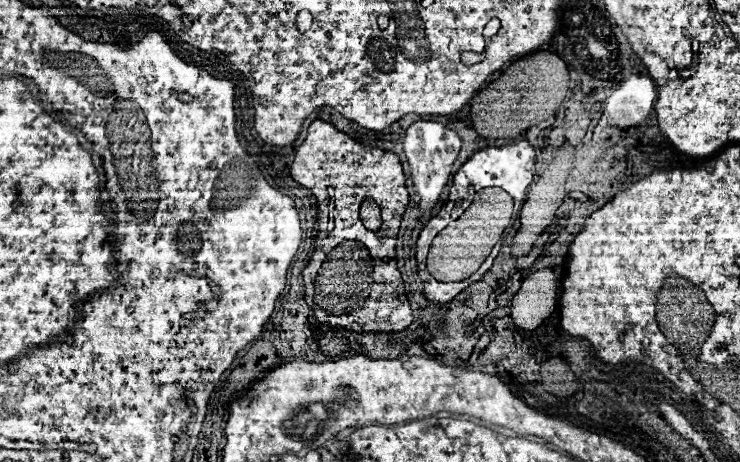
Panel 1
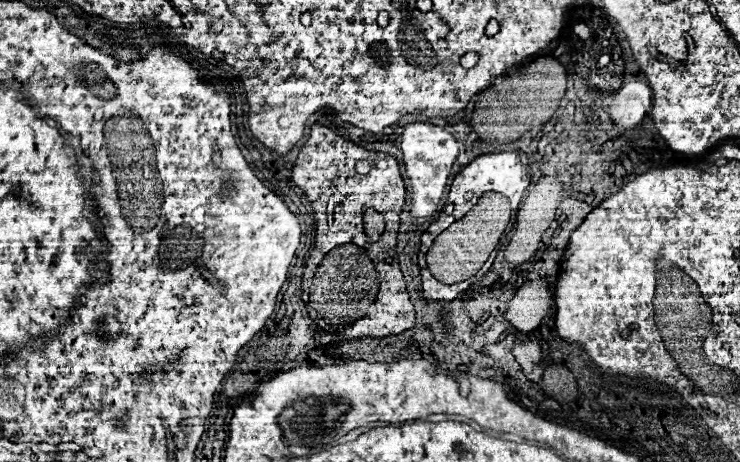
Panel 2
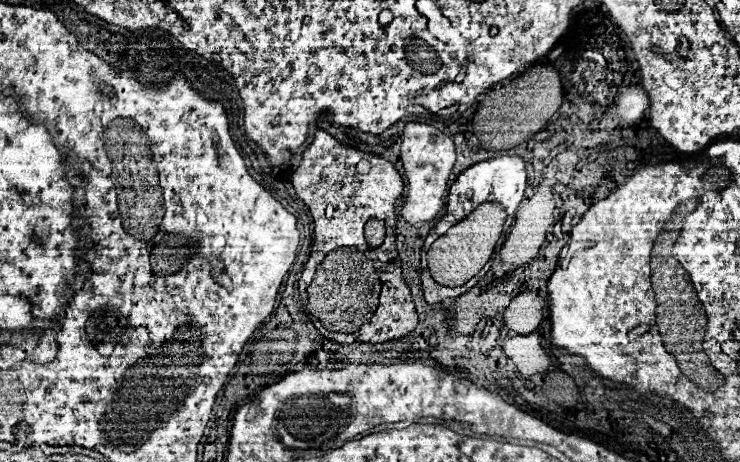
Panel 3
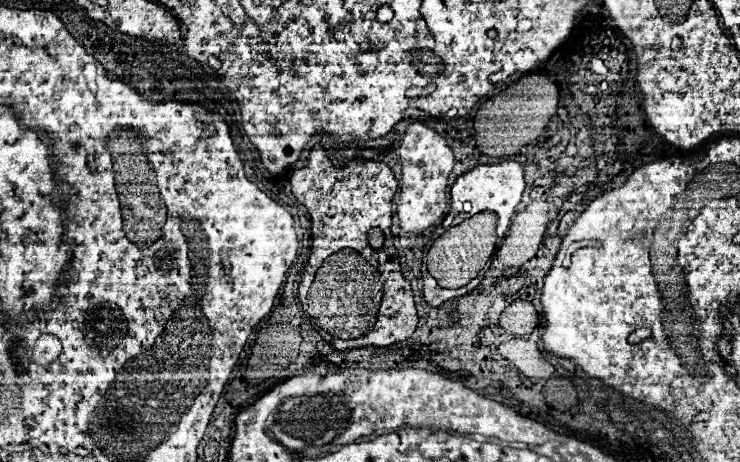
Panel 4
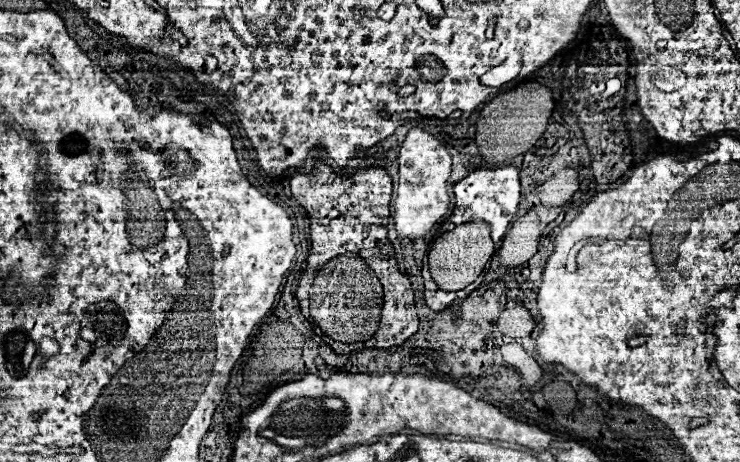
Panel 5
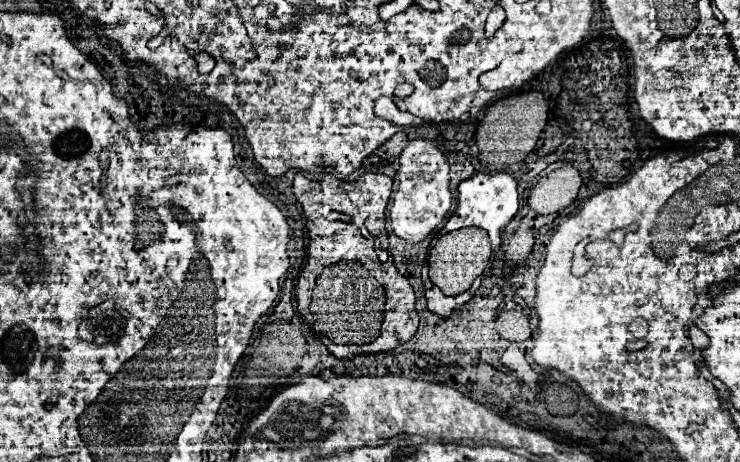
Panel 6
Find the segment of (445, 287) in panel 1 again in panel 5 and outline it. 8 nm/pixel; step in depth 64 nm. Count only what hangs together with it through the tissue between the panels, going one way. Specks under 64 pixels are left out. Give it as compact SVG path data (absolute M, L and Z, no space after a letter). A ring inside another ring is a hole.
M428 280L428 282L426 282L426 290L424 290L424 298L426 298L426 304L428 304L432 310L434 310L434 304L446 304L446 308L448 308L456 298L460 298L460 300L468 298L470 292L474 292L478 286L480 286L480 280L472 282L472 284L470 284L466 290L462 290L462 292L444 292L444 290L440 290L432 280Z

